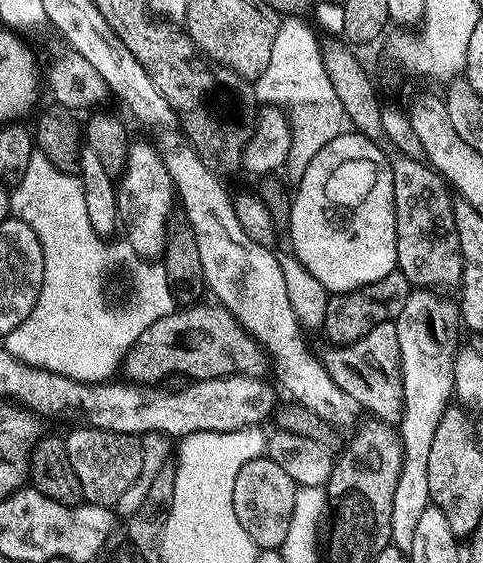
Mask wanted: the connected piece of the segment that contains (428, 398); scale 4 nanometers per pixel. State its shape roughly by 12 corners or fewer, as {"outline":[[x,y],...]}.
{"outline":[[412,288],[395,318],[403,408],[391,540],[431,505],[429,446],[455,392],[461,310]]}

